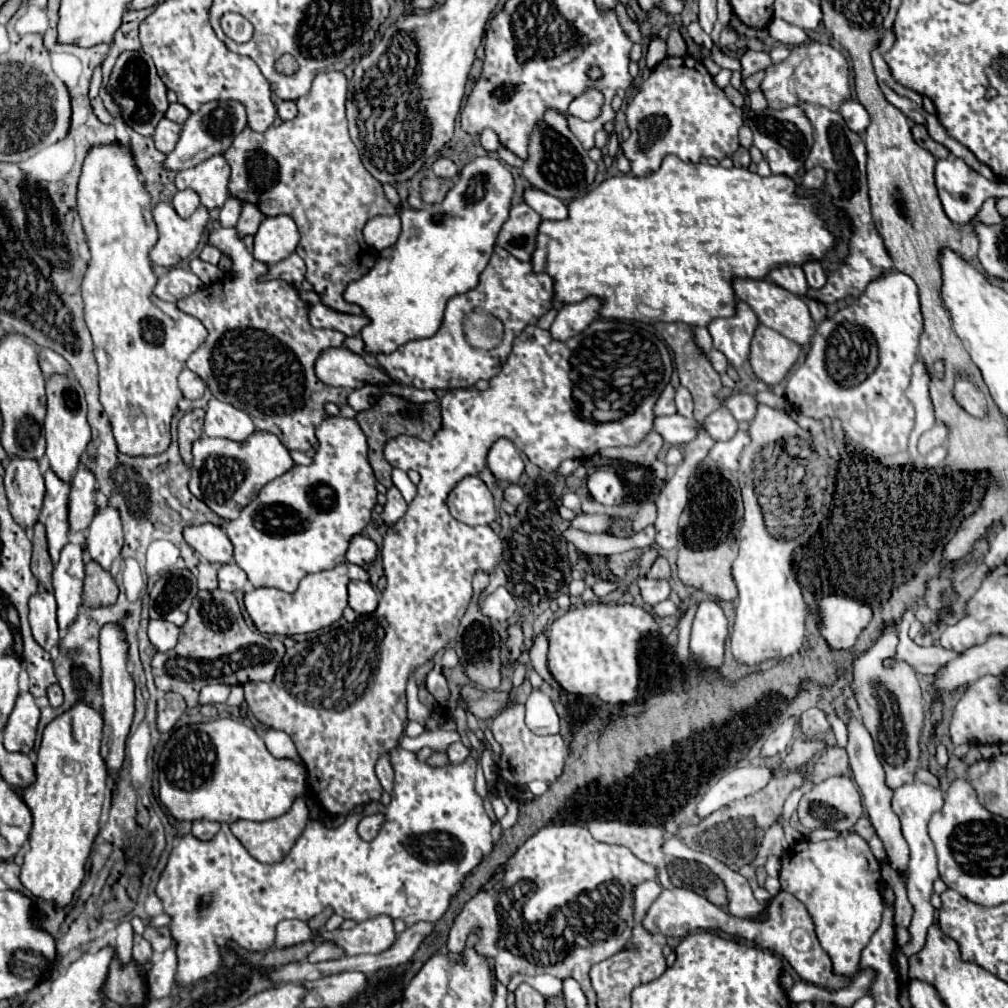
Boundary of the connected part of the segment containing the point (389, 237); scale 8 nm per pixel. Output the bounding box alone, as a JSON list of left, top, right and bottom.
[363,215,401,251]

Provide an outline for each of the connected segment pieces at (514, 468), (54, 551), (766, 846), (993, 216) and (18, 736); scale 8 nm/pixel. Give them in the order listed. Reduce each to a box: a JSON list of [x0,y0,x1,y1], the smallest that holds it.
[[487,439,523,483],[41,469,69,565],[751,823,789,867],[977,197,1005,225],[3,691,39,753]]

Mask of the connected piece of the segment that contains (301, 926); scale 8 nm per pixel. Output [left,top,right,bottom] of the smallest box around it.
[275,921,313,947]

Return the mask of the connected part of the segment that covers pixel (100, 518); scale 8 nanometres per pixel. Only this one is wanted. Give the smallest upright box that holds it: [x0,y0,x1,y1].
[87,505,123,569]

